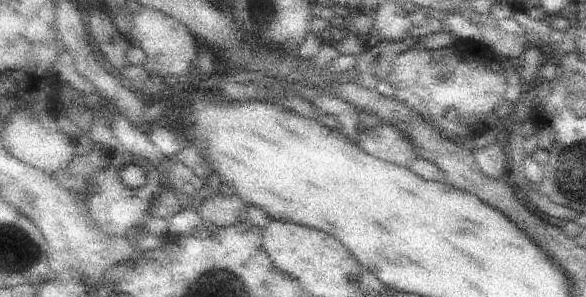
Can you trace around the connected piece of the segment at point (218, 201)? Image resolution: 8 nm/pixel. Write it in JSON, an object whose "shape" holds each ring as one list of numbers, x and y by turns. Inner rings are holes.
{"shape":[[213,192,197,207,198,214,207,225,224,228,247,220,247,204,239,195,226,196]]}

